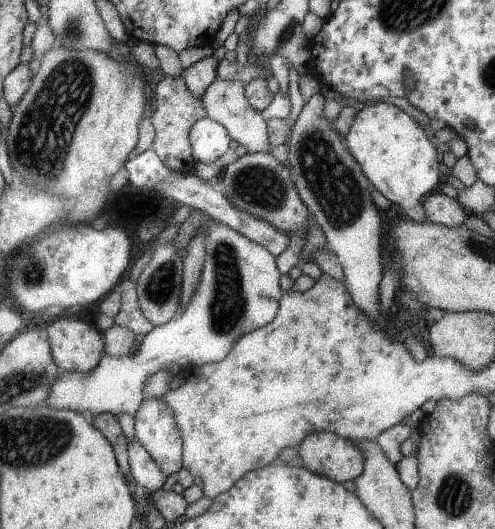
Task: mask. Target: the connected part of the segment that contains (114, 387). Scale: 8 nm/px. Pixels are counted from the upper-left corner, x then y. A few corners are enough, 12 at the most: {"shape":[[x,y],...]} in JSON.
{"shape":[[204,224],[188,303],[42,405],[133,416],[147,377],[220,361],[276,317],[275,257]]}

